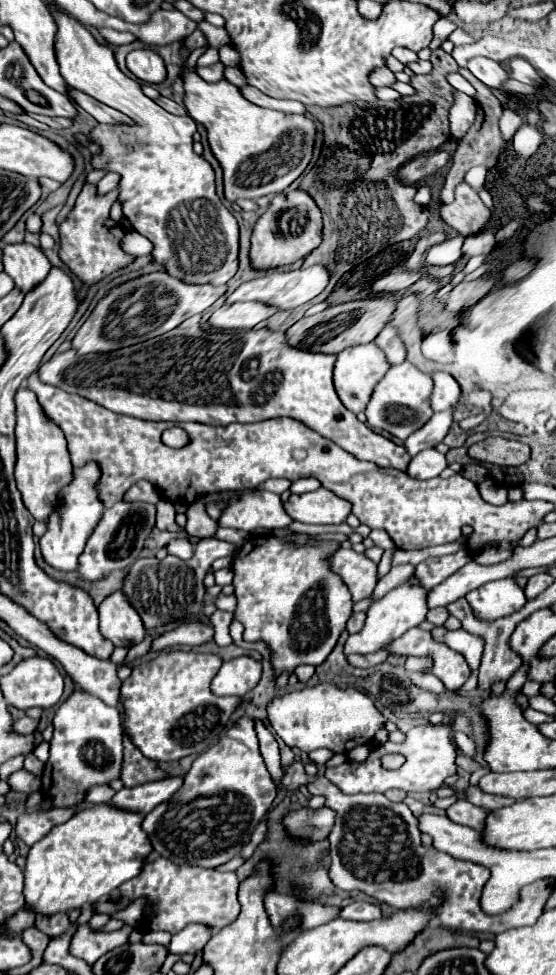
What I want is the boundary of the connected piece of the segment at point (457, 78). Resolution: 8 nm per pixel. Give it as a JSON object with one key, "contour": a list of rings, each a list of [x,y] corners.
{"contour":[[[450,73],[448,75],[448,83],[454,87],[454,89],[458,89],[460,93],[468,93],[470,97],[474,97],[476,95],[476,91],[474,91],[474,87],[460,75],[460,73]]]}

